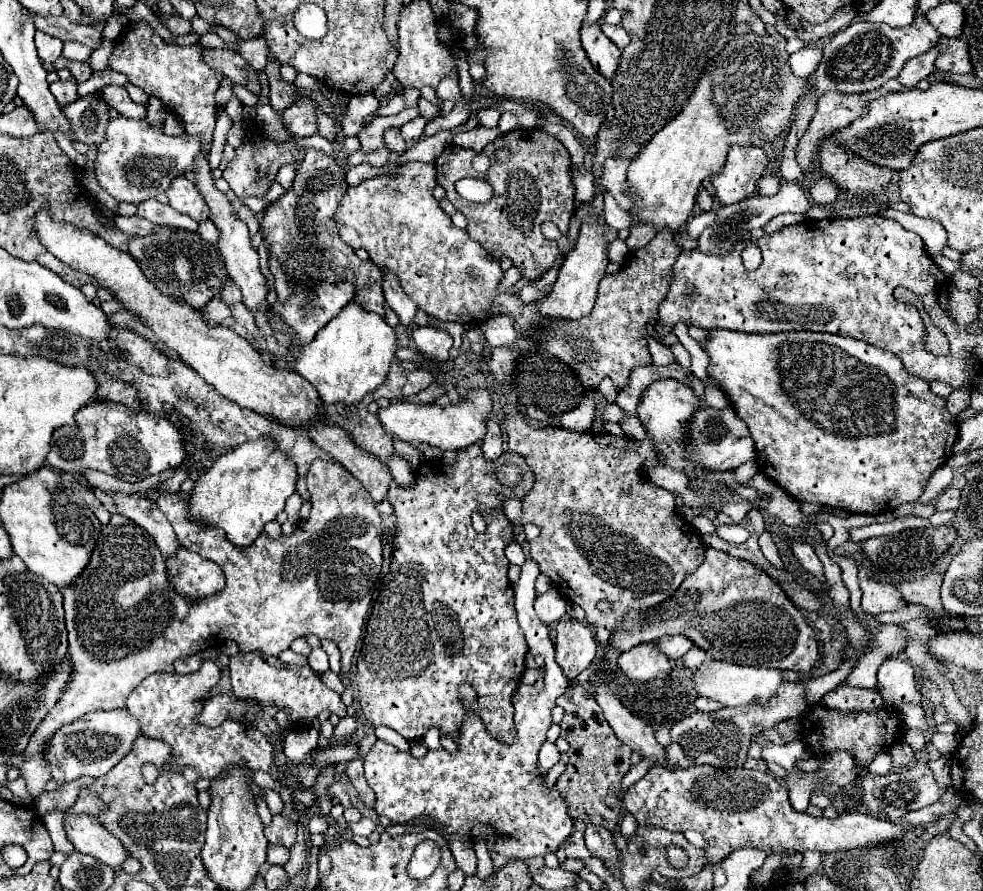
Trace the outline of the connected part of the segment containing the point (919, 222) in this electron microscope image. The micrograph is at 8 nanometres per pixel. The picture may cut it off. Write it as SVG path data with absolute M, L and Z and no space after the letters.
M886 209L882 211L882 217L894 219L894 221L898 221L904 229L918 233L918 235L922 237L924 247L926 247L926 251L928 251L930 255L940 255L942 249L946 247L948 235L946 235L944 227L942 227L938 221L922 219L922 217L916 217L916 215L912 215L912 213L902 213L902 211L896 211L896 209Z

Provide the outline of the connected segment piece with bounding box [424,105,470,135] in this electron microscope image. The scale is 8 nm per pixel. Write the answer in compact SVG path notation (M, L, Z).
M456 105L448 115L436 117L432 123L428 123L424 129L424 135L436 135L442 129L454 129L458 125L464 125L468 121L468 117L470 117L470 111L464 105Z

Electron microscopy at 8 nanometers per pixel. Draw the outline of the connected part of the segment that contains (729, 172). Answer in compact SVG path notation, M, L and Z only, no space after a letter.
M732 147L724 169L712 177L716 197L722 205L734 205L756 193L758 179L768 165L768 157L760 147Z

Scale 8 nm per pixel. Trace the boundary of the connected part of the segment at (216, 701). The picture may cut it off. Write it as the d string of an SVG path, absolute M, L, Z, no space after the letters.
M214 695L204 703L202 713L198 715L198 723L204 727L218 727L228 717L246 717L246 715L250 723L256 719L256 709L250 703L230 695Z

